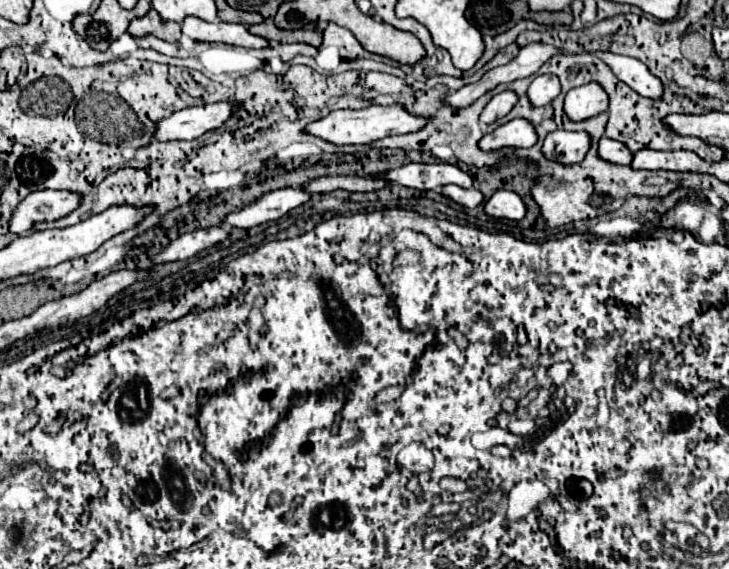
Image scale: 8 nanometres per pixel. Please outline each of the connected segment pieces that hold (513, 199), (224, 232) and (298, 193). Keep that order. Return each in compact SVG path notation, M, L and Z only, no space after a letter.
M496 191L486 203L484 203L484 213L490 215L490 217L496 217L496 219L512 219L512 221L518 221L524 217L526 213L526 207L520 199L520 195L516 195L514 191Z
M222 225L216 227L208 227L208 229L198 229L192 233L186 233L182 237L178 237L176 241L172 241L164 251L160 251L158 255L152 257L152 261L158 263L166 263L166 261L178 261L178 259L188 259L208 247L214 247L218 243L222 243L224 239L228 239L228 229Z
M302 187L278 189L278 191L272 191L272 193L266 193L256 203L244 207L242 211L226 215L224 223L228 227L250 229L250 227L266 223L266 221L276 221L282 215L286 215L288 211L300 207L302 203L306 203L310 199L312 199L312 195L308 191L304 191Z

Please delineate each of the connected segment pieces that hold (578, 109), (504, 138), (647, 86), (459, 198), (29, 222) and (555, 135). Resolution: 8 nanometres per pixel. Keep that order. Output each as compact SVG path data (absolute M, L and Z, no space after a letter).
M588 83L570 89L564 99L564 113L570 121L586 121L604 113L608 107L608 95L598 83Z
M514 119L508 121L504 125L500 125L498 129L494 129L492 133L484 135L478 143L478 147L482 151L496 151L496 149L504 149L504 147L532 147L536 143L536 135L532 125L526 119Z
M596 53L604 63L610 65L614 75L624 81L628 87L632 87L636 93L644 97L660 97L662 95L662 83L658 77L654 77L648 67L634 59L634 57L624 57L616 53Z
M444 185L442 187L442 195L452 199L454 203L458 203L462 207L468 207L468 209L474 209L474 207L478 207L484 201L482 193L476 191L474 187L472 189L462 189L458 185Z
M40 191L28 195L20 207L16 209L16 217L12 219L10 229L14 233L26 233L36 223L58 221L60 217L74 211L78 205L78 195L68 191Z
M552 131L542 143L542 153L560 165L574 165L584 159L588 147L590 137L584 131Z

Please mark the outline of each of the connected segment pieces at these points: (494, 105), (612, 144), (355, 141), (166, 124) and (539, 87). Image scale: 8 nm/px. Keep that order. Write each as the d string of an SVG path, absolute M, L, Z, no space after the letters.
M502 91L502 93L494 95L490 99L490 103L484 107L484 111L480 113L480 121L486 125L494 123L496 119L504 117L516 105L516 101L518 101L518 97L512 91Z
M602 137L598 141L598 157L608 161L608 163L616 163L616 165L630 165L632 153L618 141L614 139L606 139Z
M370 105L366 109L360 111L332 111L330 115L312 121L304 127L304 131L308 135L320 137L328 143L334 145L366 145L366 143L374 143L378 139L384 139L388 135L402 135L402 133L412 133L418 131L426 121L422 117L412 117L410 113L404 111L402 105L390 105L390 107L382 107L382 105Z
M230 101L176 111L174 115L158 121L156 141L174 141L174 139L198 137L208 129L220 127L230 117L230 113L232 113Z
M538 75L528 87L528 99L532 107L548 105L560 93L560 81L556 75Z

